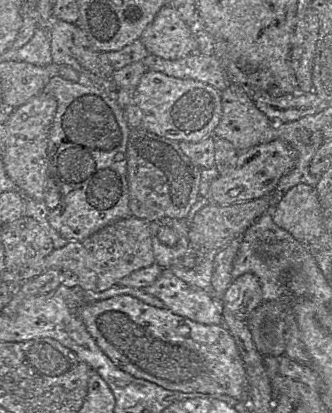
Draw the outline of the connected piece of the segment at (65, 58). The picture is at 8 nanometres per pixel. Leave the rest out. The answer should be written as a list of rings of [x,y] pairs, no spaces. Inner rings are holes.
[[[53,19],[50,24],[50,46],[52,63],[67,65],[79,74],[85,70],[72,53],[73,32],[76,23],[68,23],[59,19]]]

